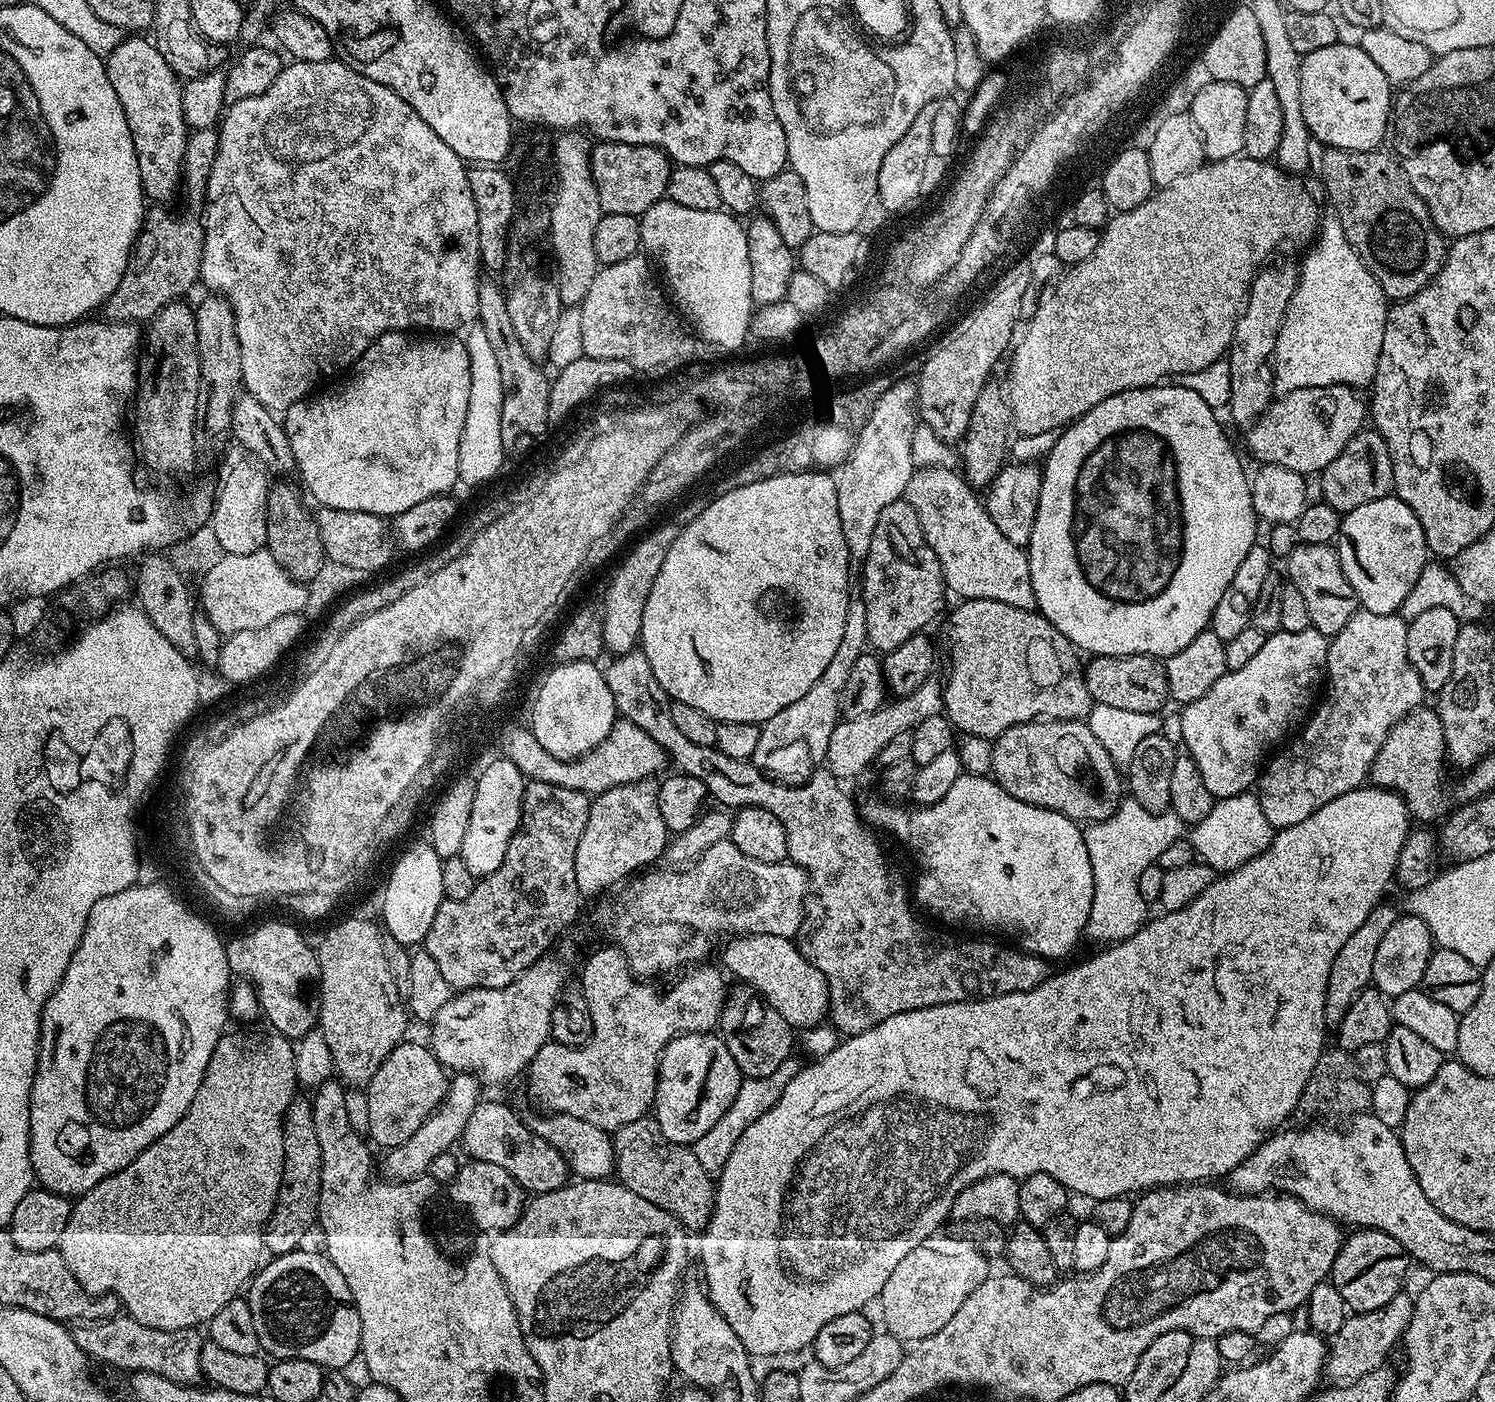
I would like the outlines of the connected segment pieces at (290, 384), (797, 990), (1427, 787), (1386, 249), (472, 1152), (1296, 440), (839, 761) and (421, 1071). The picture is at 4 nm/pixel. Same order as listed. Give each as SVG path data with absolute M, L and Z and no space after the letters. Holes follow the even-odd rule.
M338 58L326 62L288 62L281 67L278 78L274 78L274 86L270 86L266 94L235 101L223 113L218 131L218 154L210 170L208 191L203 201L204 245L200 280L209 293L223 296L234 310L242 354L242 384L247 395L258 398L258 402L273 414L283 414L294 402L315 393L323 380L347 373L382 334L409 330L452 334L457 331L455 328L463 329L477 323L482 261L478 250L478 210L470 190L468 168L465 161L454 154L426 122L422 122L410 102L394 94L394 90L358 74L358 70L350 70L350 66Z
M750 934L732 936L724 948L723 967L737 976L741 985L755 990L766 1003L794 1030L814 1028L825 1023L828 1016L828 983L818 970L800 952L795 939L778 934Z
M1421 706L1392 727L1386 742L1374 758L1370 780L1375 787L1388 788L1400 795L1408 805L1409 813L1415 819L1416 816L1420 819L1417 821L1439 821L1440 779L1444 776L1444 764L1446 753L1439 714L1431 707Z
M1342 148L1323 149L1320 156L1320 180L1324 183L1324 192L1328 195L1331 211L1336 213L1346 230L1350 246L1362 258L1366 270L1378 278L1378 286L1388 296L1389 301L1399 302L1418 294L1440 272L1444 257L1448 255L1449 245L1430 218L1430 210L1418 198L1406 174L1400 169L1400 161L1388 150L1344 150Z
M481 1099L478 1106L474 1106L474 1114L470 1114L470 1122L466 1122L466 1130L462 1137L462 1148L465 1148L471 1159L481 1160L482 1162L494 1162L494 1166L502 1166L502 1170L506 1170L506 1174L510 1174L520 1183L521 1188L528 1194L539 1194L542 1192L553 1192L559 1188L563 1188L569 1183L570 1173L568 1163L562 1154L558 1154L558 1150L554 1150L554 1146L550 1146L550 1142L546 1142L546 1138L542 1138L527 1123L520 1121L520 1116L508 1104L503 1104L500 1100Z
M1348 384L1325 388L1299 388L1273 399L1267 410L1253 420L1248 432L1248 448L1260 464L1286 466L1286 470L1311 477L1324 471L1366 424L1366 400Z
M929 678L918 686L909 696L901 696L880 705L877 712L862 714L858 718L849 720L841 719L836 729L830 734L828 751L826 753L826 768L839 778L847 782L851 776L864 772L879 757L886 742L894 738L894 734L911 732L918 726L918 722L926 722L926 718L934 718L944 711L944 689L941 681L936 678ZM891 702L893 704L891 704Z
M401 1042L397 1048L390 1050L386 1062L378 1066L378 1074L366 1085L369 1100L370 1122L367 1135L373 1145L381 1144L381 1149L398 1147L430 1114L440 1107L448 1093L449 1077L439 1058L433 1054L431 1047L424 1044Z

